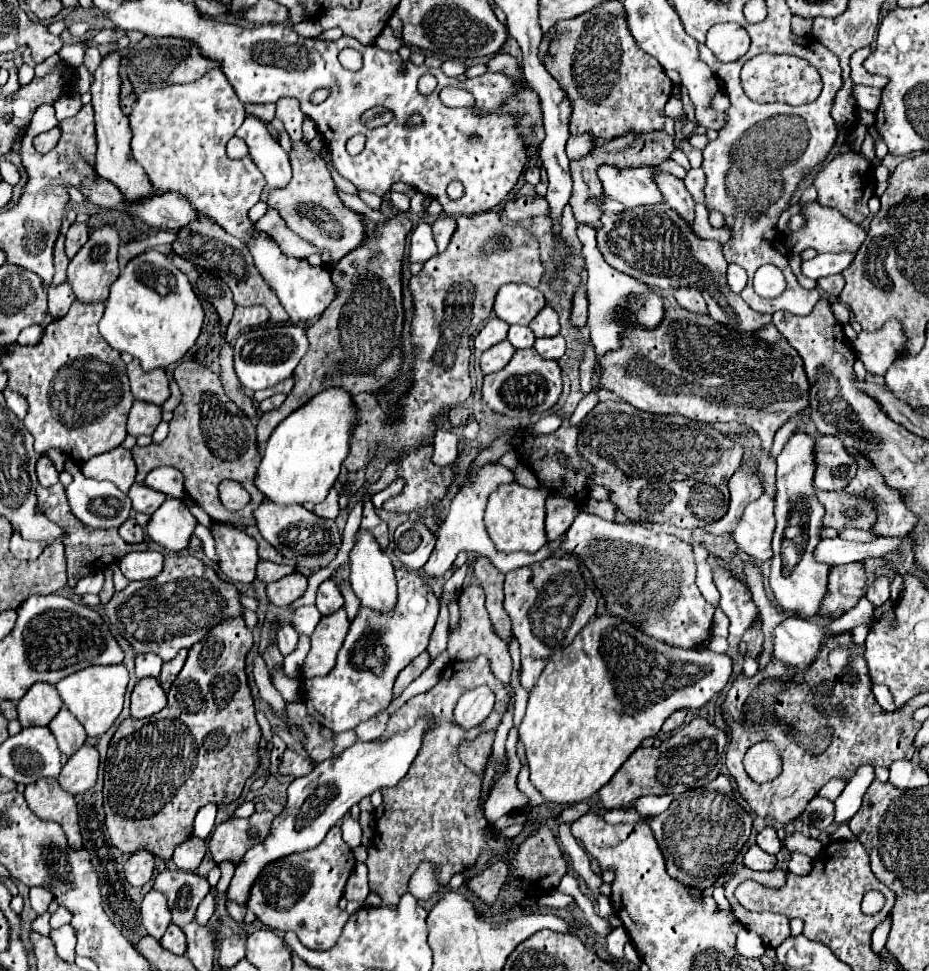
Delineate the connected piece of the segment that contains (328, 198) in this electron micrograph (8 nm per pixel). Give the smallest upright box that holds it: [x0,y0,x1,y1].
[267,98,363,260]

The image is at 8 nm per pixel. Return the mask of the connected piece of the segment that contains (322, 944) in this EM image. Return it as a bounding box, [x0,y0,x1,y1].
[247,826,355,950]

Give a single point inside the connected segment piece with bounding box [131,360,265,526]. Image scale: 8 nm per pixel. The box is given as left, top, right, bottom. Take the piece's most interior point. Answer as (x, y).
(209, 441)

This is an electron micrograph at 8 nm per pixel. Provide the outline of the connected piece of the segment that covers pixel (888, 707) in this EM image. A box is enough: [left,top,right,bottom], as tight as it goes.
[872,684,896,712]

